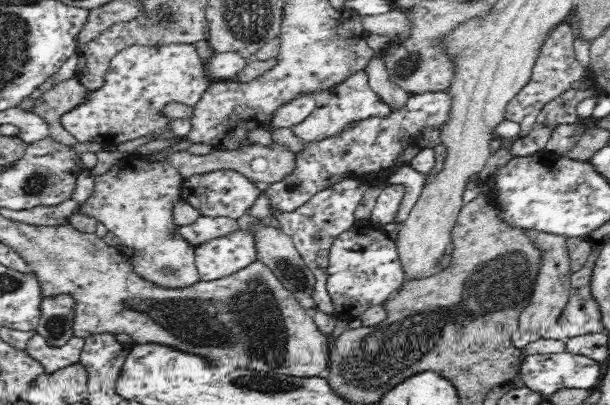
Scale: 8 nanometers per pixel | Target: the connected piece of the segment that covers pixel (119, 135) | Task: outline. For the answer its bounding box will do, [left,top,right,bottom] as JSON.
[59,44,213,145]

